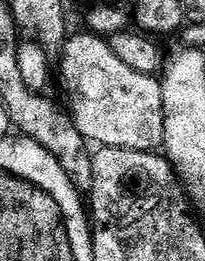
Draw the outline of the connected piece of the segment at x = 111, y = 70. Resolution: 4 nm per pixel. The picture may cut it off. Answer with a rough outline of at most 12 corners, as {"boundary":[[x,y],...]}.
{"boundary":[[72,37],[72,122],[86,141],[157,152],[161,80]]}

